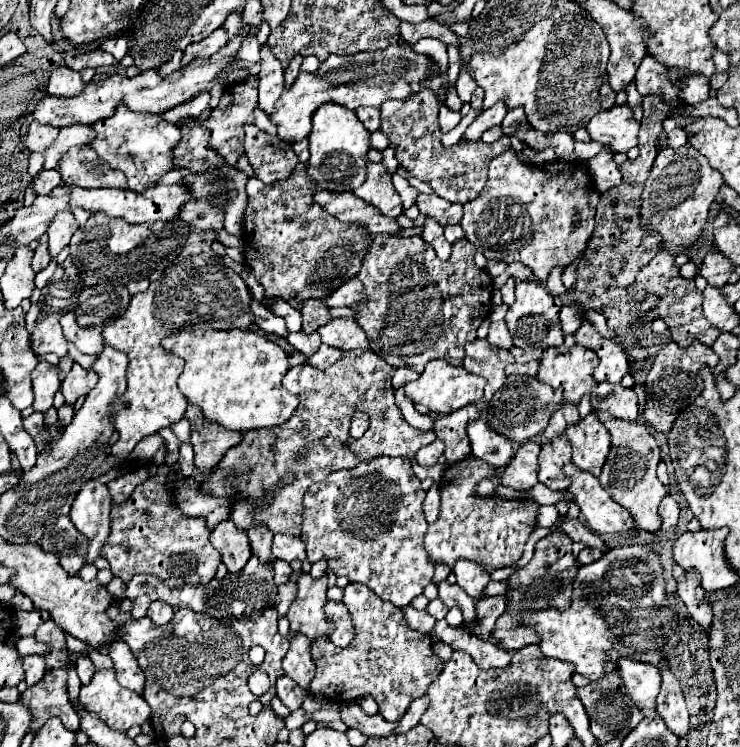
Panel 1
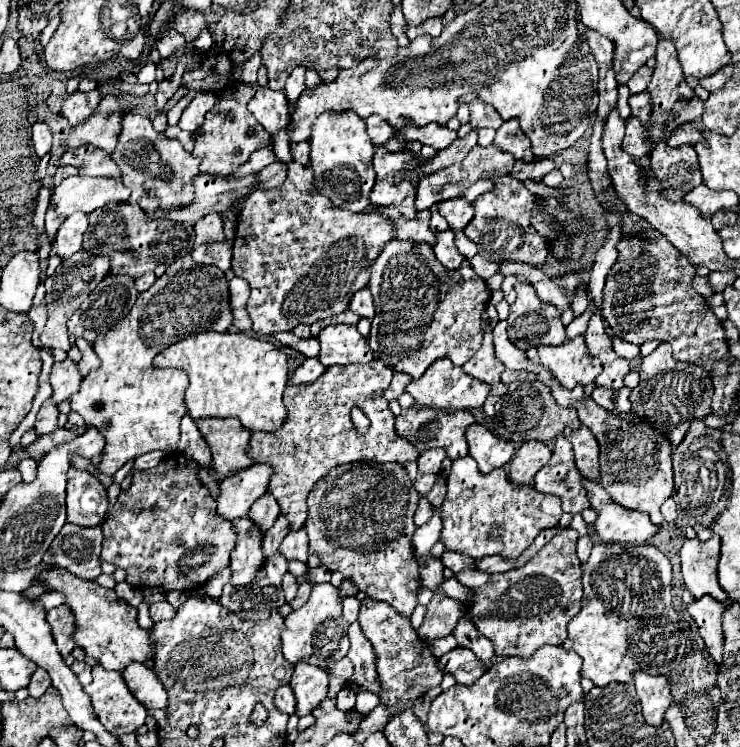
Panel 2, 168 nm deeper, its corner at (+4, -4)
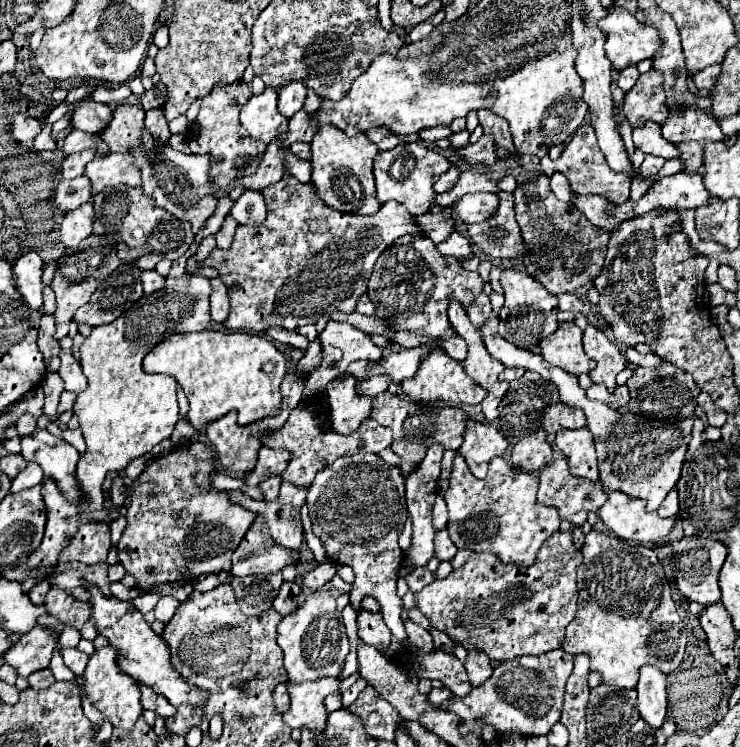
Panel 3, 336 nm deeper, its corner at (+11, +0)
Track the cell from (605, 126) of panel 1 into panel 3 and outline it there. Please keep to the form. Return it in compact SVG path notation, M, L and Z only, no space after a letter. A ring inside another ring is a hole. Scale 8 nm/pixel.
M647 122L641 128L633 128L633 142L635 142L635 148L651 156L661 156L667 160L679 156L679 150L675 148L675 144L667 142L661 136L661 126L657 122Z

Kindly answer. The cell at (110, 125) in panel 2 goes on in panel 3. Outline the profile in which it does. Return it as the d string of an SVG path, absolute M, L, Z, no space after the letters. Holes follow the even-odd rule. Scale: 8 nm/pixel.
M121 104L113 110L113 120L109 128L99 134L99 138L109 146L111 152L127 152L131 146L141 144L145 110L137 104Z

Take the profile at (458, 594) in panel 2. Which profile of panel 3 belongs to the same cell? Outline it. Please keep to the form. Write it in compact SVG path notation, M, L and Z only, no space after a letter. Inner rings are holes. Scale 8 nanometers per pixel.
M425 568L425 570L415 570L415 572L411 572L411 574L407 576L407 584L409 584L409 588L411 588L413 592L421 592L421 590L423 590L425 586L429 586L433 580L435 580L435 574L429 572L427 568Z

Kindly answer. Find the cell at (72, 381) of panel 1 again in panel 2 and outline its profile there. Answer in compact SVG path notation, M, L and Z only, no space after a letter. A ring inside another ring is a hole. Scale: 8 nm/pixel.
M78 338L78 340L76 340L76 346L78 346L78 348L80 348L80 352L82 352L82 360L78 362L80 374L82 374L82 376L86 376L90 370L94 370L94 368L98 368L98 366L100 366L100 360L98 360L96 352L92 350L92 346L90 346L84 338Z

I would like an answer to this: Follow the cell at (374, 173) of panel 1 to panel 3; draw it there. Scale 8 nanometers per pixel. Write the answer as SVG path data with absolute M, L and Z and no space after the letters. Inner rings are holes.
M403 142L389 152L379 152L375 166L373 166L375 184L377 184L377 200L381 204L387 200L405 204L405 208L409 210L411 216L427 214L433 204L433 196L435 196L433 180L437 180L439 174L447 172L449 166L451 166L451 162L443 154L439 154L431 148L425 148L419 142Z

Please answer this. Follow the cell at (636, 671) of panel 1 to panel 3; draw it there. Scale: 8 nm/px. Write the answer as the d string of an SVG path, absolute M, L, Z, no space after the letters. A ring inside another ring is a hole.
M645 666L639 672L639 682L635 686L639 698L637 708L641 718L653 728L661 728L667 716L667 692L665 692L665 674L653 666Z

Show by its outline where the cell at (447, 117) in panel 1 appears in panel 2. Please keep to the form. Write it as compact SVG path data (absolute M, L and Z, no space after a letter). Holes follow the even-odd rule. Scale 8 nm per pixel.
M428 124L428 126L408 126L408 128L402 128L398 132L398 136L406 138L406 140L418 140L422 144L428 144L436 150L442 150L442 148L448 148L456 138L458 134L448 130L446 126L440 126L440 124Z

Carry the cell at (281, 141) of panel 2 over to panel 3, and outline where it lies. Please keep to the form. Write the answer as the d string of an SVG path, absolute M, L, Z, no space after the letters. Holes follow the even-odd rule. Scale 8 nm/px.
M285 150L285 168L289 174L297 176L301 182L311 182L311 164L305 160L293 158L293 152Z

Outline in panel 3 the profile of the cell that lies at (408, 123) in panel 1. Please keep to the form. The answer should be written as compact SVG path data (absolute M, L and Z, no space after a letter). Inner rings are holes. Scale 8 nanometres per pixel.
M455 164L451 165L451 168L449 168L445 174L441 174L441 176L439 176L439 180L433 184L433 186L435 186L435 192L437 192L437 194L441 194L441 192L451 190L451 188L457 184L459 176L460 168Z

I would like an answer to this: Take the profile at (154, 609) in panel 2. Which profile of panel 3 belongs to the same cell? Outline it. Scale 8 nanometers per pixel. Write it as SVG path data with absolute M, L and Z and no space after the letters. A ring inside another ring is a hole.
M163 596L163 598L157 602L157 606L155 606L155 618L157 618L159 622L163 622L163 624L169 622L169 620L173 618L177 606L179 606L179 600L177 600L177 598L173 598L173 596Z

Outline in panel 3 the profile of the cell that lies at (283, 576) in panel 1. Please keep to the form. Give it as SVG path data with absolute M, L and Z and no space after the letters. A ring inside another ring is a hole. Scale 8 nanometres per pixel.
M283 582L281 590L279 590L279 596L275 598L273 608L275 608L281 616L291 614L293 608L295 608L295 598L297 598L299 592L301 592L301 586L299 586L297 582Z

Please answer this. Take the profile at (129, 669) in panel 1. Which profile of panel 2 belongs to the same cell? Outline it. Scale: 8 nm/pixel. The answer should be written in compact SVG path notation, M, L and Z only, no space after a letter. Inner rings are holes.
M130 664L128 672L122 674L126 680L126 686L130 692L138 698L142 706L150 708L166 708L168 706L168 694L162 686L162 682L156 678L156 674L144 666L144 664Z

